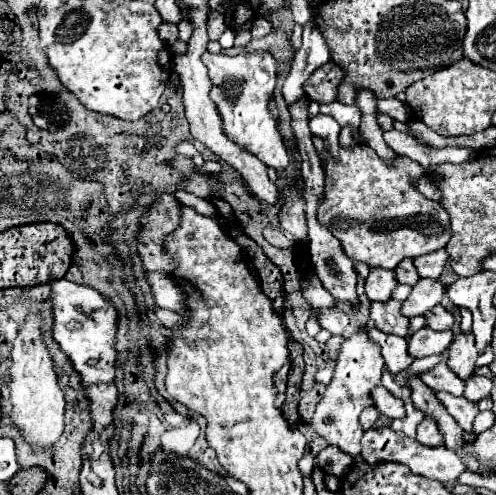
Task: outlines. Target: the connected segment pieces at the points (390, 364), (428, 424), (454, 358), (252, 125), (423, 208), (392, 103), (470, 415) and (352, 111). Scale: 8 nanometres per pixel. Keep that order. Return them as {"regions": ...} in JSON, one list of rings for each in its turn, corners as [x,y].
{"regions":[[[[376,327],[370,329],[370,339],[376,341],[380,347],[382,347],[382,357],[386,361],[386,367],[392,371],[392,373],[398,373],[402,369],[406,369],[414,359],[408,355],[408,343],[404,337],[398,337],[398,335],[386,335],[382,331],[378,331]]],[[[424,417],[424,421],[418,425],[418,433],[416,433],[416,441],[426,445],[426,447],[438,447],[440,445],[440,431],[436,427],[436,421],[430,417]]],[[[456,335],[448,349],[448,367],[460,375],[460,379],[468,379],[474,373],[474,363],[478,359],[478,349],[474,345],[474,335]]],[[[268,51],[244,53],[238,57],[228,55],[212,55],[204,53],[202,63],[208,67],[208,77],[212,81],[210,99],[214,101],[218,115],[222,117],[222,131],[236,145],[244,147],[248,153],[264,161],[268,167],[276,171],[284,171],[290,163],[286,145],[278,131],[276,119],[268,109],[270,93],[276,87],[276,63]]],[[[314,137],[312,141],[316,151],[326,159],[326,187],[324,201],[318,207],[318,221],[330,229],[350,259],[370,267],[396,269],[406,257],[414,259],[446,247],[452,235],[448,213],[412,185],[414,179],[426,173],[418,163],[408,157],[398,157],[394,167],[388,167],[364,143],[340,149],[340,161],[334,161],[324,149],[322,139]]],[[[395,97],[378,100],[377,112],[378,114],[386,113],[393,120],[407,120],[411,115],[411,109],[406,102],[400,102]]],[[[438,391],[436,393],[436,399],[440,399],[440,403],[446,407],[446,411],[458,421],[458,425],[464,429],[464,431],[472,431],[472,421],[478,413],[478,403],[472,403],[464,397],[456,397],[456,395],[448,395],[444,391]]],[[[338,101],[328,103],[328,105],[322,105],[320,107],[320,113],[322,115],[326,113],[326,115],[334,117],[340,127],[344,127],[344,125],[358,127],[360,125],[360,119],[362,119],[362,113],[360,113],[360,109],[356,105],[344,105],[344,103],[338,103]]]]}

